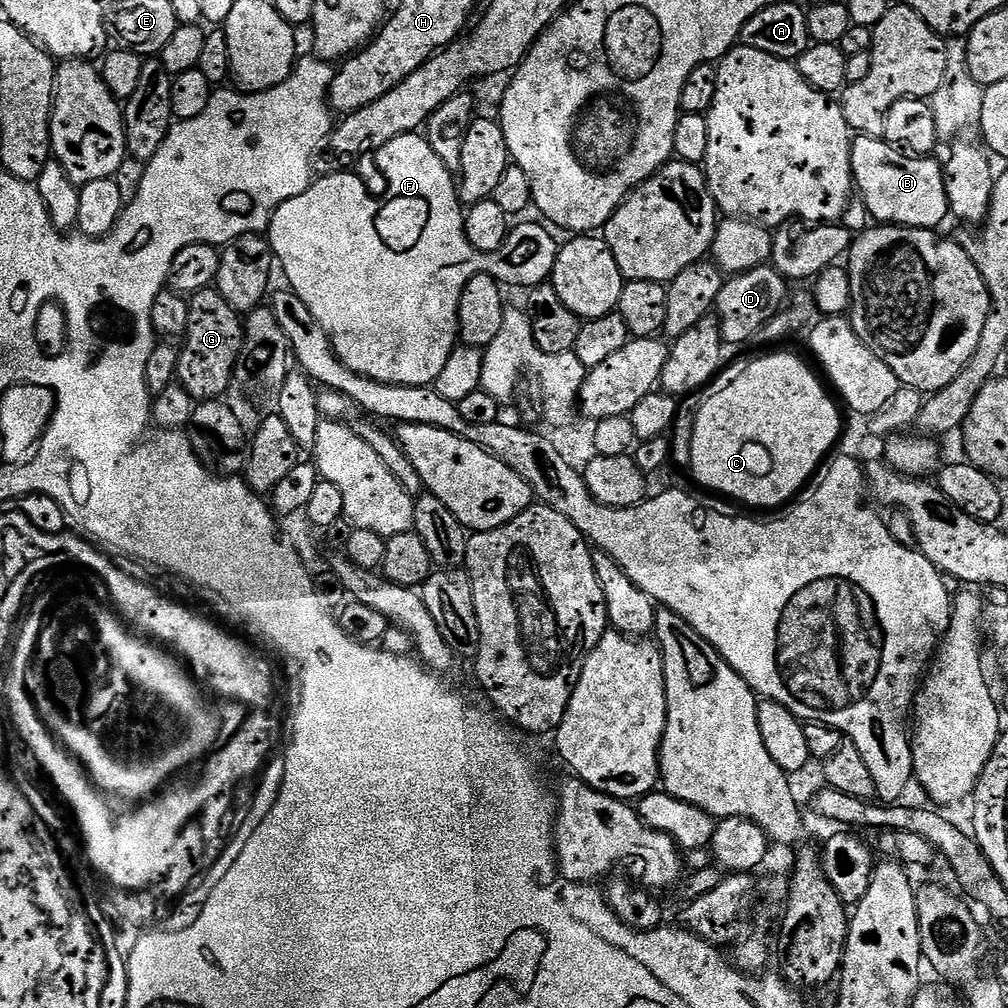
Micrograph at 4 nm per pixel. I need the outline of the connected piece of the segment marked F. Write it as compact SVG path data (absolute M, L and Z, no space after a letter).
M419 131L407 132L398 138L390 138L390 142L386 142L376 151L375 160L376 168L380 171L381 178L384 179L384 193L381 196L375 196L368 189L367 182L362 177L355 176L355 171L341 170L321 175L319 178L313 179L311 186L305 192L282 202L282 206L278 206L278 210L272 215L272 220L268 224L266 239L272 248L279 271L281 268L285 278L288 279L287 287L295 296L302 298L302 302L306 302L306 310L310 310L310 314L314 314L318 326L322 326L322 330L326 330L328 340L336 351L336 356L346 367L366 378L374 378L378 382L387 384L432 386L435 385L438 374L442 374L442 366L446 366L450 354L455 352L458 347L459 298L462 296L463 287L475 275L484 274L490 275L502 286L507 287L508 285L531 290L537 284L545 283L551 277L558 251L558 240L555 240L547 232L549 229L543 223L540 225L526 222L517 227L516 225L511 227L506 240L497 250L474 250L474 246L470 246L464 233L465 209L460 203L458 184L454 179L454 173L446 167L442 158L438 158L438 154L434 154L434 146L430 146L427 135L421 134Z

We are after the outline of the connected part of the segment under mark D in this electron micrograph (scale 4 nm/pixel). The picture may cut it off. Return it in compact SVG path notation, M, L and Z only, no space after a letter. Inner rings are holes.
M766 263L725 279L716 299L715 315L720 321L720 334L725 345L744 344L755 337L768 320L774 318L790 296L789 281L778 269Z

